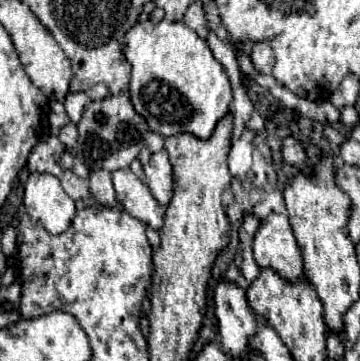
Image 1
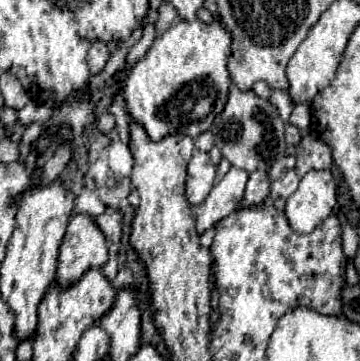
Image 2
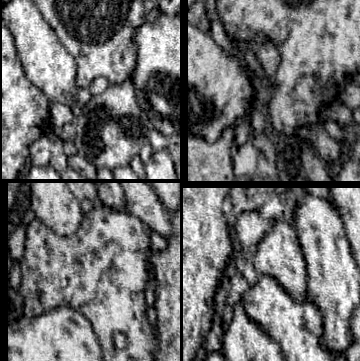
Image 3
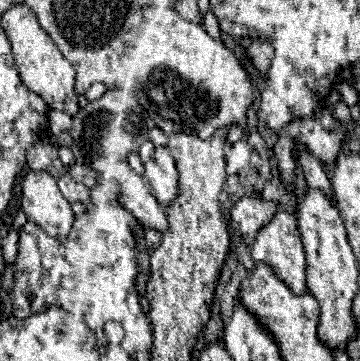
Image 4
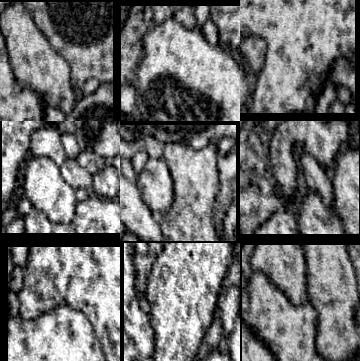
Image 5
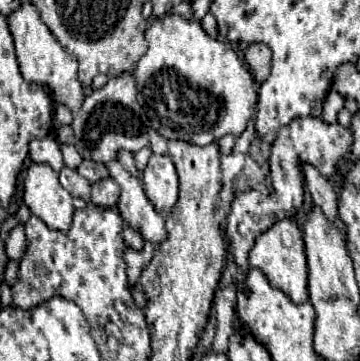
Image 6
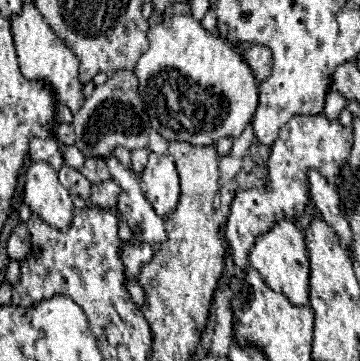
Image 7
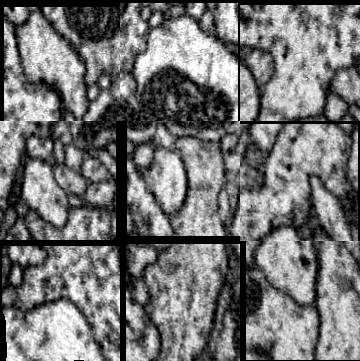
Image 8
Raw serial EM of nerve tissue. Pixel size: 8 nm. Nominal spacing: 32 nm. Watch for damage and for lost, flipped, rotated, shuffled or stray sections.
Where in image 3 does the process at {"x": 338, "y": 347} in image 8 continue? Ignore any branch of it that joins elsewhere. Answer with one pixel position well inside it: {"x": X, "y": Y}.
{"x": 335, "y": 283}

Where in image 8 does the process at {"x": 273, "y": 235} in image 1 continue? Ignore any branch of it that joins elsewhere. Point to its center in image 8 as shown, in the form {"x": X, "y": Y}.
{"x": 289, "y": 258}

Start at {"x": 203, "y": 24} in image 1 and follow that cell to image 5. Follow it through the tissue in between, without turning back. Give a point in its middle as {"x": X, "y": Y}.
{"x": 186, "y": 16}

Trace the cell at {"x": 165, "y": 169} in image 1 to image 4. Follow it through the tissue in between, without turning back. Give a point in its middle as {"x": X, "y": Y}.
{"x": 160, "y": 173}

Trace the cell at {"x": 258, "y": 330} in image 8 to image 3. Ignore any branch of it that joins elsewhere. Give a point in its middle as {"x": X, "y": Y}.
{"x": 297, "y": 327}

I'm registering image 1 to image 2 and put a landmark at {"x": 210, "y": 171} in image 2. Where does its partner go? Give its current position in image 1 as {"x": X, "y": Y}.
{"x": 149, "y": 171}

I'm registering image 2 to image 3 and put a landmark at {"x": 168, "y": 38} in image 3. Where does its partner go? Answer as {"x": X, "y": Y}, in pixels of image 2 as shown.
{"x": 193, "y": 40}

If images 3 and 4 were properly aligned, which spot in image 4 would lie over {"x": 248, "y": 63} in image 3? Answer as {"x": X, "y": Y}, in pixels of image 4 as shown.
{"x": 242, "y": 58}

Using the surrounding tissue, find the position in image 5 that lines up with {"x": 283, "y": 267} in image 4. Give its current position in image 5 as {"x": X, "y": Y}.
{"x": 283, "y": 276}

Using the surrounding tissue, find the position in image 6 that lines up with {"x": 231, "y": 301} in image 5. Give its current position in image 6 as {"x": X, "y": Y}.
{"x": 227, "y": 299}

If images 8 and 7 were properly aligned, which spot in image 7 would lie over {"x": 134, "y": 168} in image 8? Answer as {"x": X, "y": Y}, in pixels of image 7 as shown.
{"x": 127, "y": 173}

